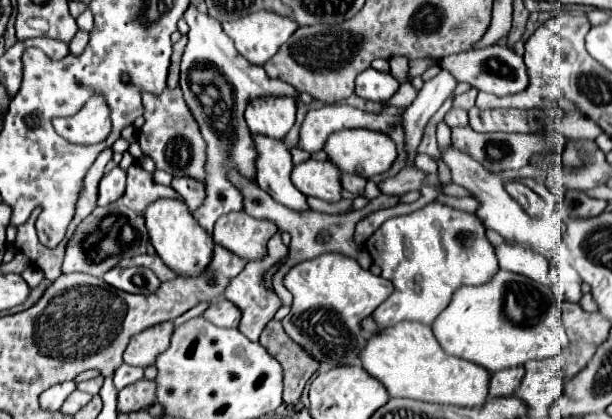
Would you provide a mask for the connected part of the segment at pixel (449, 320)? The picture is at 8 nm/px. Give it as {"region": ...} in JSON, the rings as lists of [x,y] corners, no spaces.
{"region":[[[499,271],[487,285],[459,289],[449,307],[437,317],[433,333],[445,353],[477,363],[489,373],[525,365],[531,359],[557,357],[567,345],[561,309],[551,289],[507,271]]]}

